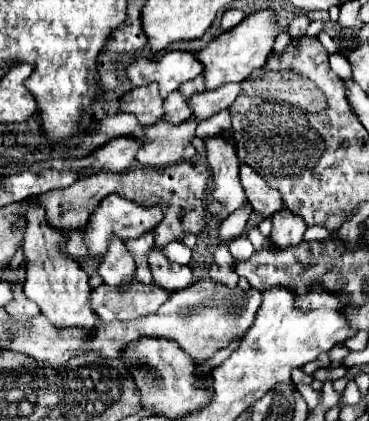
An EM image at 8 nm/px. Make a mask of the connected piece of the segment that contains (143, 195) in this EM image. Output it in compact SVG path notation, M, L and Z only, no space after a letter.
M182 162L182 164L168 166L168 168L160 168L160 170L154 170L154 168L130 168L130 170L124 170L124 172L96 172L92 176L88 176L88 178L80 178L78 182L74 182L68 188L50 190L50 192L42 194L38 198L38 202L46 208L48 222L54 228L82 228L82 226L86 226L90 214L100 204L100 200L104 196L112 194L112 192L122 194L122 198L126 198L130 202L138 202L140 206L162 206L164 218L160 222L160 232L154 232L154 242L156 242L158 248L162 248L162 246L166 246L166 244L170 244L174 240L182 240L182 236L188 234L188 232L200 234L200 232L206 230L206 188L208 188L208 178L210 178L208 166L204 166L200 162Z

